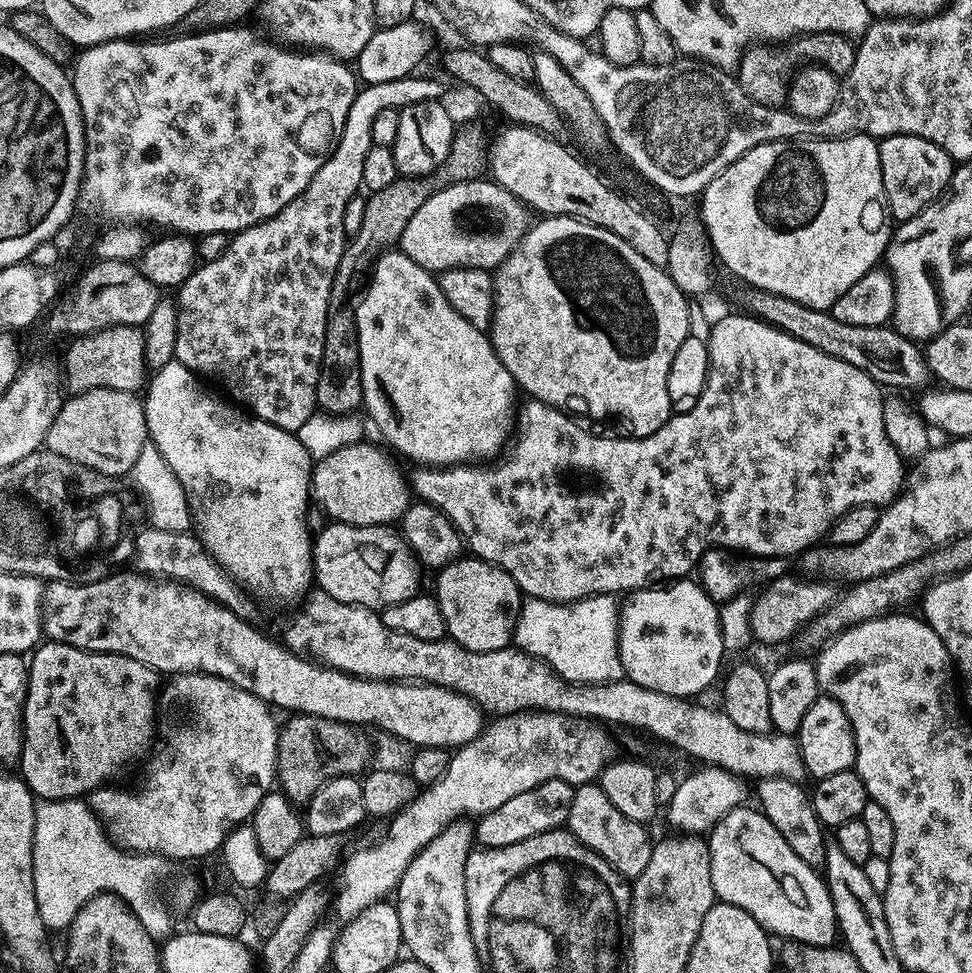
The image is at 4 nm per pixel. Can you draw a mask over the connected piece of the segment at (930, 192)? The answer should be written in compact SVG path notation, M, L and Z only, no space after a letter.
M886 136L879 141L882 162L882 186L887 211L903 222L914 218L922 209L945 195L951 185L954 161L934 142L917 136Z

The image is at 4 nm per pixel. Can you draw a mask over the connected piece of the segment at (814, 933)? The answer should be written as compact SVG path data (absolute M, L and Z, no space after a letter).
M748 807L733 808L710 832L708 861L717 901L746 910L773 937L786 936L797 944L831 945L838 929L825 879L786 846L786 838L778 834L763 811Z

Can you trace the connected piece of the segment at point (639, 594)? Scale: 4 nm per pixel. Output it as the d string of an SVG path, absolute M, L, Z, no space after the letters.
M681 578L669 583L667 586L637 588L627 593L627 595L623 597L623 600L624 605L622 602L618 608L618 643L620 646L620 661L624 667L624 674L627 679L633 680L635 684L651 692L661 692L662 694L670 694L671 696L679 696L681 698L694 698L692 696L702 691L704 687L710 685L715 680L716 674L720 670L720 663L722 663L724 657L726 657L719 626L720 609L717 601L711 600L695 579Z

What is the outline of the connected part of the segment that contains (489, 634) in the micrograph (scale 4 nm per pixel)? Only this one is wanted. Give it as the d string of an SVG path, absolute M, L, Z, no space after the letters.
M461 558L452 564L444 565L439 569L437 576L440 577L436 580L434 595L442 610L442 616L446 618L448 636L451 639L466 646L466 650L478 650L479 652L502 650L513 643L516 635L516 623L520 617L522 593L509 572L479 558Z

